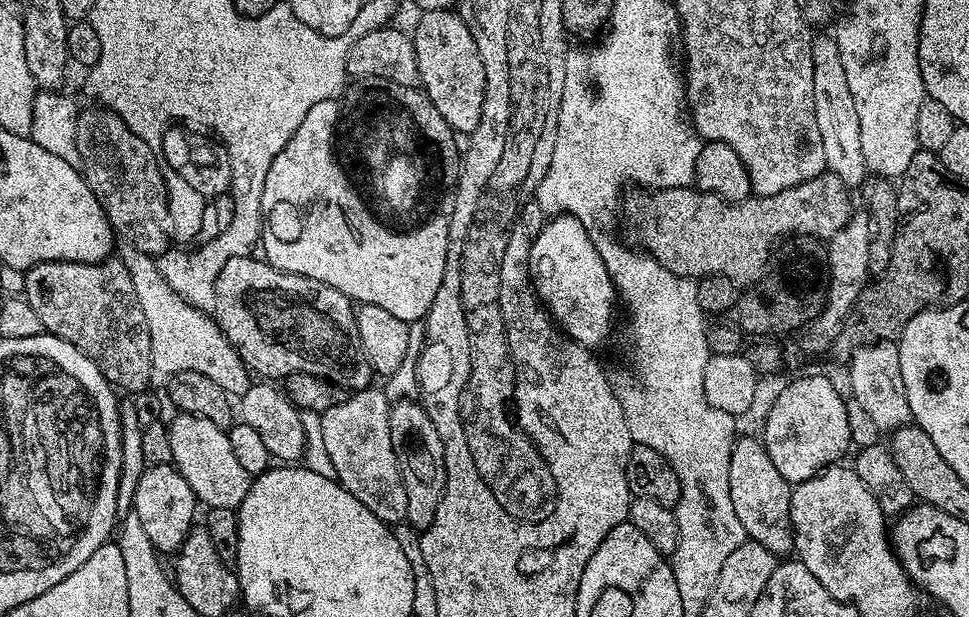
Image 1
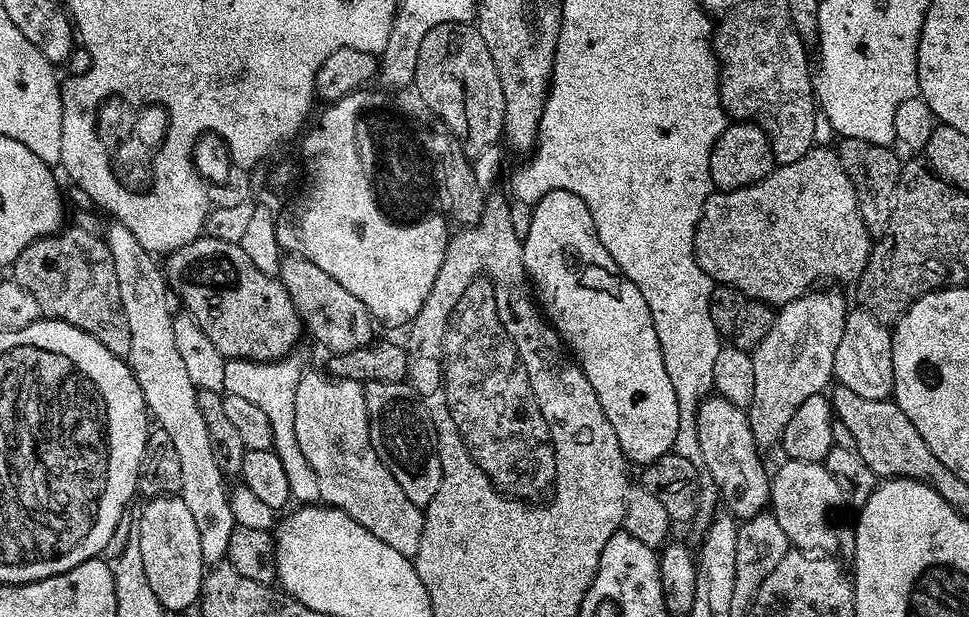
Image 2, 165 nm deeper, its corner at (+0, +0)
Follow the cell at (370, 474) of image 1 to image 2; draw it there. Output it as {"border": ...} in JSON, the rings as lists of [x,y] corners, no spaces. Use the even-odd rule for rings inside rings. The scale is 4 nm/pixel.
{"border":[[[324,370],[312,371],[305,371],[298,382],[298,394],[294,400],[294,434],[298,434],[298,446],[302,446],[302,454],[306,454],[306,462],[310,462],[318,478],[320,500],[350,514],[354,522],[366,526],[366,530],[370,530],[374,538],[382,538],[386,546],[394,546],[398,554],[409,558],[416,557],[418,546],[422,543],[424,514],[421,505],[406,498],[402,486],[398,486],[394,474],[390,474],[390,470],[384,465],[382,458],[378,458],[370,442],[364,385],[353,380],[340,380],[337,376],[329,376]]]}

